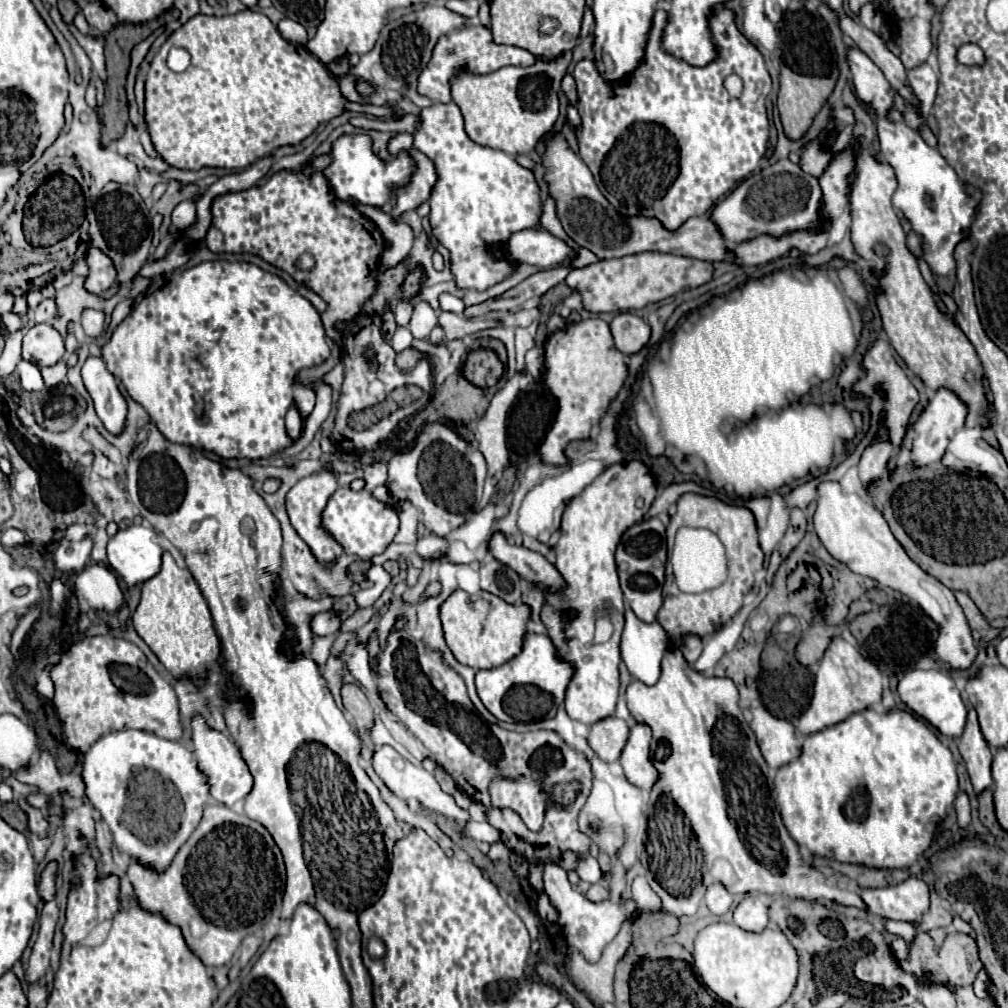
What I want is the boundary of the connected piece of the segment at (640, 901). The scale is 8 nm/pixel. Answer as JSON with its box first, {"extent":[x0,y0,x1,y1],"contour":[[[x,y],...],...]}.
{"extent":[633,877,661,913],"contour":[[[635,877],[635,881],[633,881],[633,901],[637,905],[637,911],[643,911],[643,913],[661,911],[661,899],[647,885],[645,877]]]}

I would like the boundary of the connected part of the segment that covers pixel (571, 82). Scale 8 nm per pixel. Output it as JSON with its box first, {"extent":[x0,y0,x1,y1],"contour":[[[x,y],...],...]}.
{"extent":[561,73,578,105],"contour":[[[567,73],[561,82],[561,89],[568,98],[570,104],[576,105],[578,101],[576,84],[573,76]]]}

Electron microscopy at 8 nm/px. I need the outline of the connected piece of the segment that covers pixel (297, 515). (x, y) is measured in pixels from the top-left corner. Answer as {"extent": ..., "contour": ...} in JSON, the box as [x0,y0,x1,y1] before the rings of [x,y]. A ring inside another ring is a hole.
{"extent":[287,467,345,569],"contour":[[[325,467],[321,473],[315,473],[313,477],[301,479],[301,481],[287,493],[287,513],[289,513],[291,525],[293,525],[293,527],[301,527],[301,535],[299,535],[299,537],[309,545],[311,553],[315,555],[315,559],[317,559],[321,565],[325,565],[327,569],[331,569],[331,567],[335,565],[337,557],[341,557],[341,555],[345,553],[343,547],[327,533],[327,529],[325,529],[323,523],[321,523],[321,519],[323,519],[323,509],[325,509],[329,497],[335,493],[337,487],[339,487],[339,485],[337,485],[335,473],[333,473],[329,467]]]}

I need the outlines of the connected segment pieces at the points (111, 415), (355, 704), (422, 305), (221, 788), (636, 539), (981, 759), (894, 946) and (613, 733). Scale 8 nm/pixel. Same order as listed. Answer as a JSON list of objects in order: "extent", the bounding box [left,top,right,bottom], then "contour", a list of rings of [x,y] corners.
[{"extent":[81,357,127,435],"contour":[[[97,357],[85,361],[81,375],[105,429],[111,435],[121,435],[127,423],[127,401],[119,391],[117,379],[109,373],[105,361]]]},{"extent":[341,685,375,761],"contour":[[[343,685],[341,695],[343,695],[343,705],[345,705],[345,709],[353,715],[355,725],[357,725],[357,731],[359,731],[359,737],[361,737],[361,741],[363,741],[363,751],[361,751],[361,755],[363,755],[367,761],[371,761],[371,757],[373,757],[373,753],[375,753],[375,745],[373,745],[371,735],[369,735],[369,729],[371,729],[373,723],[375,723],[373,707],[371,707],[371,703],[367,701],[365,693],[363,693],[357,685]]]},{"extent":[409,301,437,339],"contour":[[[419,301],[415,305],[415,311],[413,311],[413,317],[411,317],[411,323],[409,323],[413,337],[419,337],[419,339],[429,337],[429,333],[435,325],[437,325],[435,309],[427,301]]]},{"extent":[191,717,253,807],"contour":[[[195,717],[191,725],[193,725],[193,751],[197,757],[197,765],[209,783],[209,795],[219,803],[233,807],[237,801],[245,799],[253,789],[253,777],[243,757],[239,757],[239,749],[235,747],[229,735],[207,729],[203,717]]]},{"extent":[615,519,667,623],"contour":[[[647,519],[637,523],[635,527],[627,529],[623,533],[621,543],[615,553],[617,559],[617,571],[619,571],[619,581],[621,581],[621,591],[633,609],[633,613],[645,621],[645,623],[655,623],[657,611],[663,603],[661,599],[661,587],[665,581],[665,559],[667,559],[667,541],[665,541],[665,525],[659,519]]]},{"extent":[957,703,993,795],"contour":[[[967,703],[967,707],[969,707],[969,717],[967,717],[963,735],[957,739],[957,747],[967,765],[975,795],[981,795],[985,789],[989,789],[993,785],[993,777],[991,777],[991,757],[993,755],[991,755],[989,743],[985,741],[981,729],[979,729],[975,709],[969,703]]]},{"extent":[891,938,909,961],"contour":[[[897,938],[891,944],[891,951],[897,960],[902,961],[908,957],[909,945],[903,939]]]},{"extent":[587,715,629,763],"contour":[[[611,715],[611,717],[601,719],[589,727],[587,741],[589,741],[591,749],[603,761],[611,763],[611,761],[619,759],[619,755],[627,743],[627,737],[629,737],[627,723],[617,719],[615,715]]]}]

